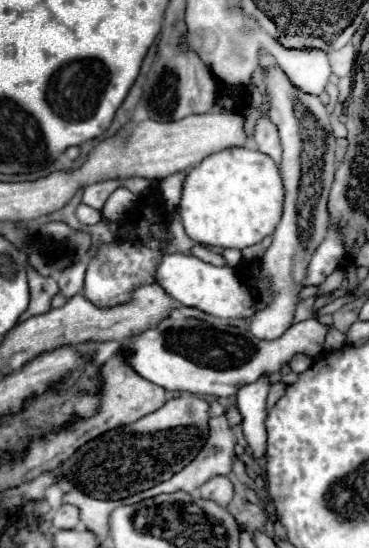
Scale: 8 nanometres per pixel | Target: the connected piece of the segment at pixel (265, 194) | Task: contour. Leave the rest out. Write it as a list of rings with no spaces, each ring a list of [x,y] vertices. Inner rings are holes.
[[[230,147],[192,167],[182,183],[178,217],[186,235],[208,247],[244,249],[272,235],[282,215],[284,187],[274,161],[248,147]]]

